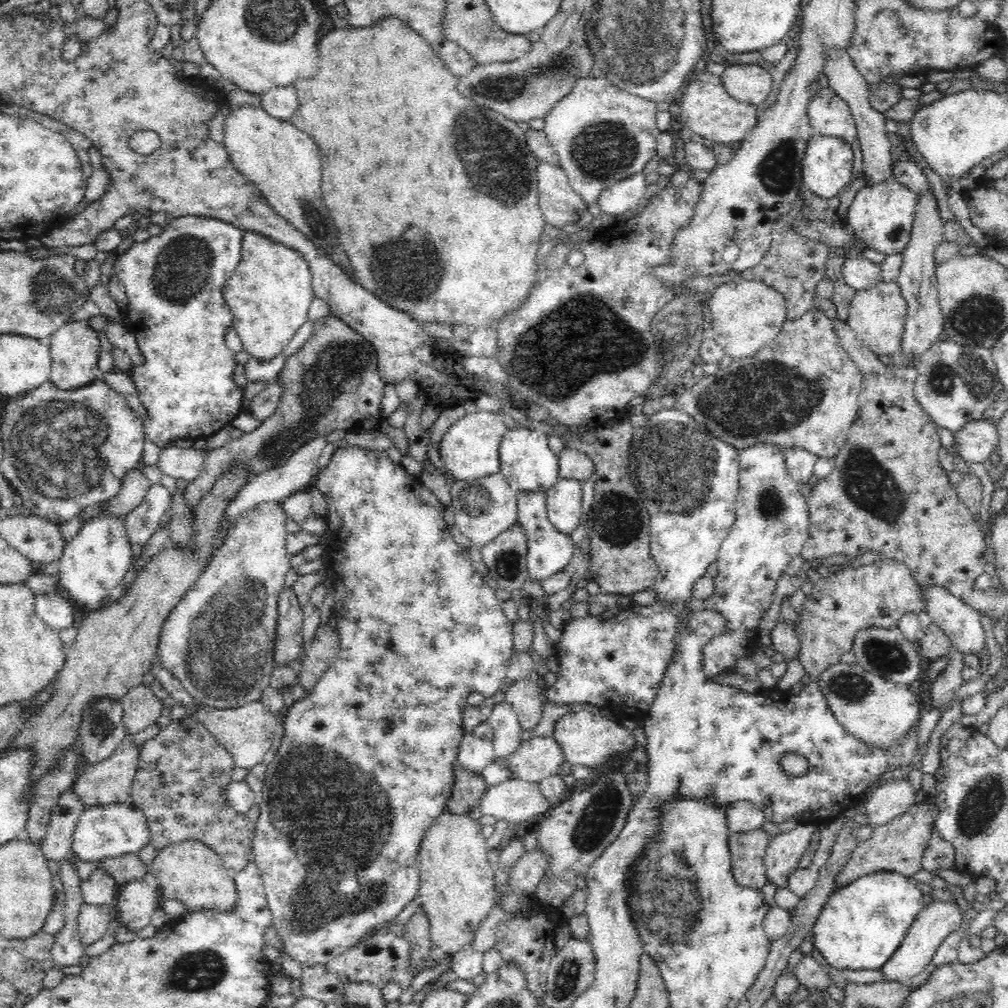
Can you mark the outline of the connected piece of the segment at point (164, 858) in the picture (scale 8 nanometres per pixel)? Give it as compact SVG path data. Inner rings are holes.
M189 840L157 854L152 874L158 879L163 898L180 900L186 912L238 914L242 908L233 873L224 867L222 858L204 844Z

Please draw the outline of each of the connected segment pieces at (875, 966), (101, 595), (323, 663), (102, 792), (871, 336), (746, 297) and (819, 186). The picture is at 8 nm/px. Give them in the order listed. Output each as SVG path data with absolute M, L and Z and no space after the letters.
M882 870L856 880L842 892L830 896L824 905L817 924L814 926L814 939L817 950L825 957L827 965L840 970L879 970L892 960L902 941L909 934L923 910L920 888L912 878L898 875L896 872Z
M96 519L66 545L64 556L59 560L60 574L57 574L60 588L66 590L68 598L82 604L88 610L102 608L113 595L113 590L123 584L132 563L131 544L125 525L117 520Z
M320 624L310 647L306 649L302 669L298 674L299 684L309 693L335 661L340 652L340 640L336 629L329 624Z
M127 732L110 758L101 763L87 764L87 769L74 782L75 791L90 805L126 803L130 801L133 780L141 759L141 748L134 742L134 732Z
M879 280L866 290L856 291L847 323L868 349L877 355L890 356L900 351L900 340L908 314L909 304L897 281Z
M738 278L719 285L709 300L713 338L732 359L752 356L780 334L788 320L786 301L784 292L760 281Z
M816 132L808 143L803 164L803 185L818 196L836 196L852 180L854 172L854 150L852 142L844 136L826 136Z

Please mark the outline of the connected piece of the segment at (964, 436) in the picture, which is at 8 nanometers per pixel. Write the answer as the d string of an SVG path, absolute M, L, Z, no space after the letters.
M985 419L970 421L954 434L957 453L965 462L982 464L997 449L997 426Z

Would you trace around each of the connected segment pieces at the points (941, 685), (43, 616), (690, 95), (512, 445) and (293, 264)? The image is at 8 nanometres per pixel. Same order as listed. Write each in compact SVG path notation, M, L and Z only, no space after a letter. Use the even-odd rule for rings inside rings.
M953 648L946 657L946 666L931 686L933 706L946 706L962 686L966 652Z
M54 589L34 594L34 612L50 628L68 628L76 623L73 605Z
M706 71L691 76L679 106L682 124L690 128L692 134L713 140L715 144L743 141L757 124L756 105L730 96L721 77Z
M528 426L508 429L502 440L500 456L502 476L512 488L520 492L546 494L561 479L560 457L550 447L550 438L540 430L533 430Z
M245 231L242 258L222 294L232 312L231 324L250 357L266 364L289 347L300 327L308 321L308 308L315 296L311 280L306 260L294 249Z

